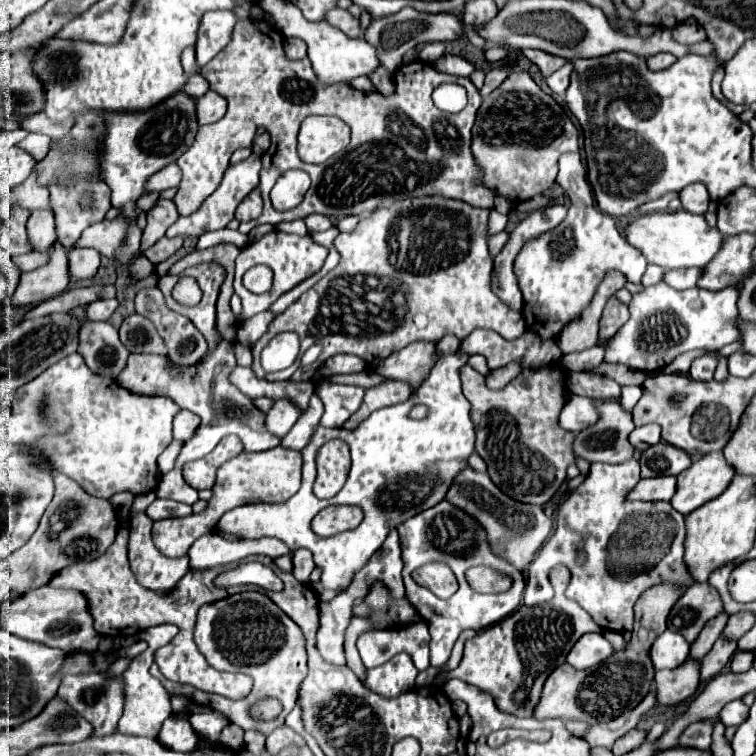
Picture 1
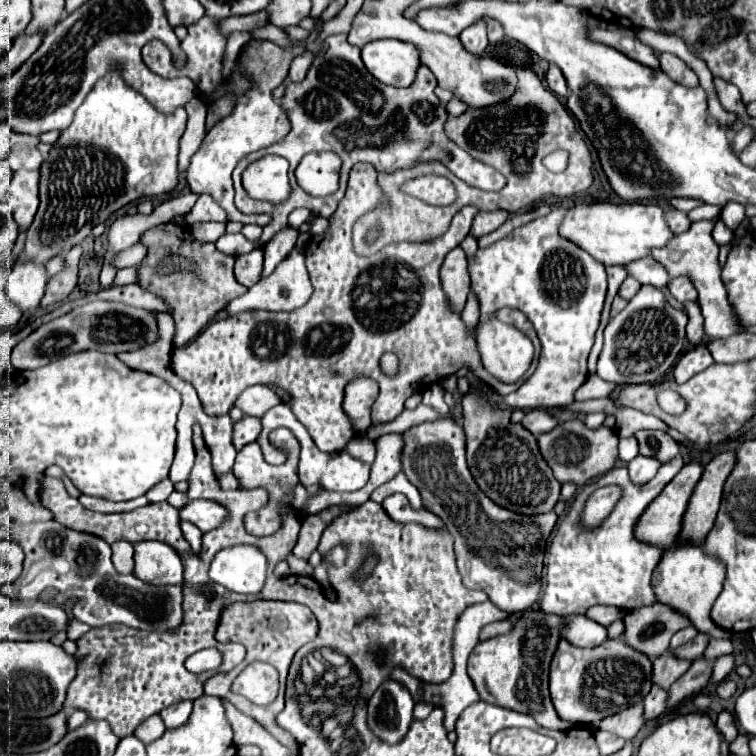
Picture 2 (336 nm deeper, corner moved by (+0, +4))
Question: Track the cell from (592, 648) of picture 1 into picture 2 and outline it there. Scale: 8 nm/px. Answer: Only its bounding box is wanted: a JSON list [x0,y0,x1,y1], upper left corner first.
[564,616,606,648]

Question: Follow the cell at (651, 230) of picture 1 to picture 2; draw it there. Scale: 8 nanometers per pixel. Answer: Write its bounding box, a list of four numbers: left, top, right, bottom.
[560,204,674,264]

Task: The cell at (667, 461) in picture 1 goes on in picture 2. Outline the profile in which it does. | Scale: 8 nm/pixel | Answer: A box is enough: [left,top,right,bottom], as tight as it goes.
[636,430,680,462]

